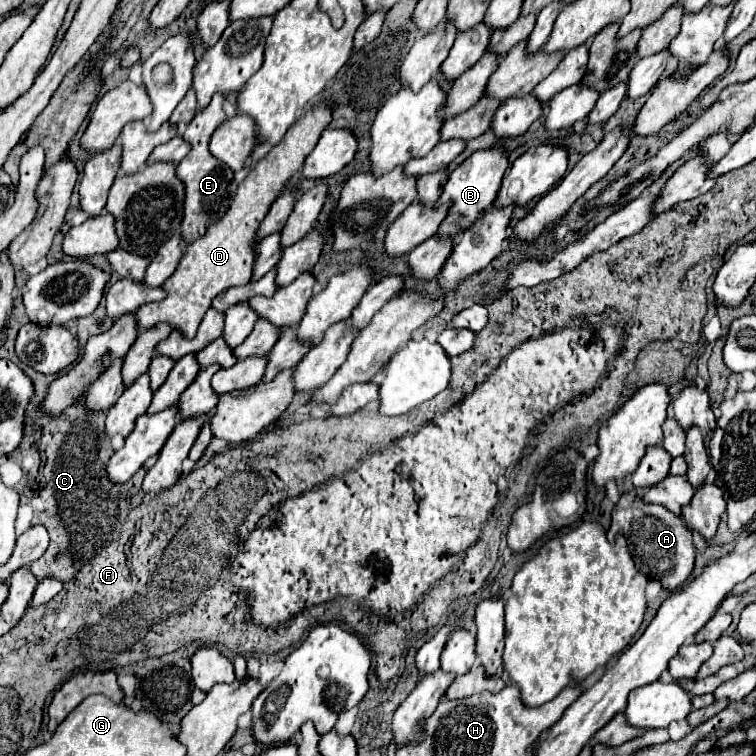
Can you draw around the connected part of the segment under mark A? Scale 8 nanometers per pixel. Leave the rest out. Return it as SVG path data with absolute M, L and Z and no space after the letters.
M633 491L623 493L613 511L613 523L607 533L609 541L615 541L617 533L623 533L627 537L629 551L637 569L649 579L659 581L663 589L677 591L691 579L695 567L695 547L691 531L685 527L685 521L671 513L667 507L645 505Z

